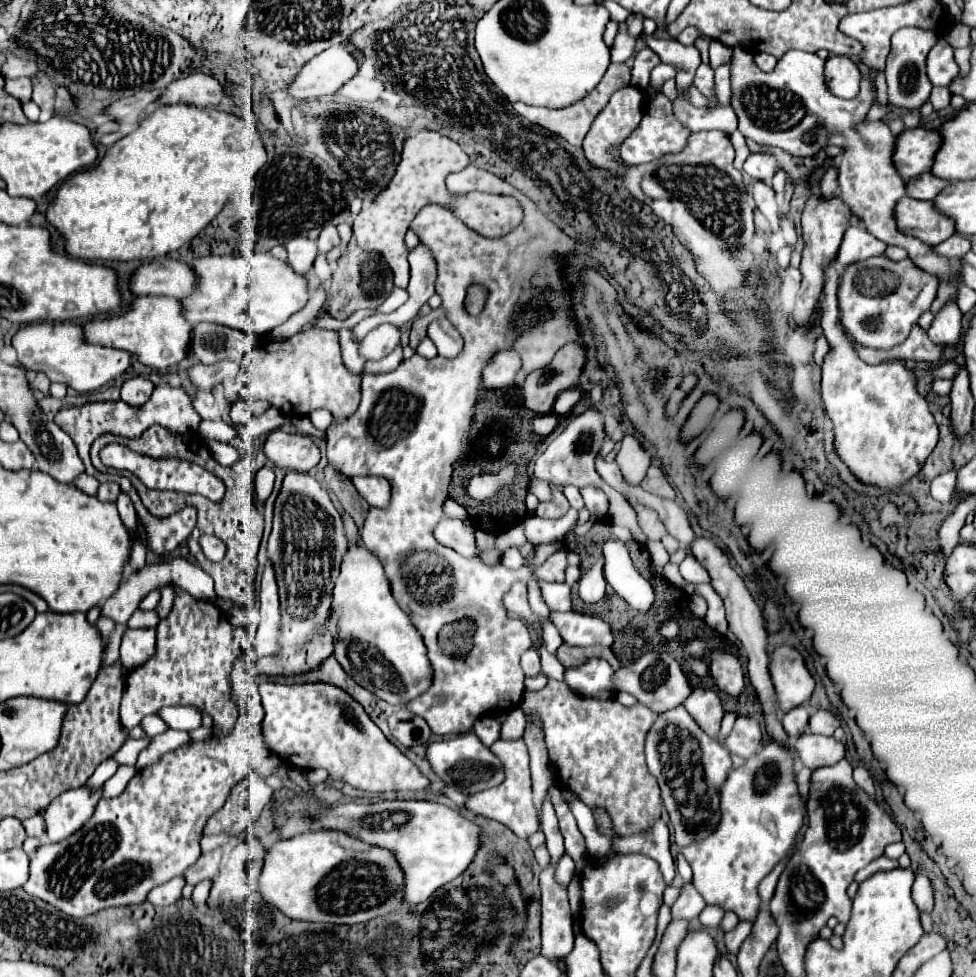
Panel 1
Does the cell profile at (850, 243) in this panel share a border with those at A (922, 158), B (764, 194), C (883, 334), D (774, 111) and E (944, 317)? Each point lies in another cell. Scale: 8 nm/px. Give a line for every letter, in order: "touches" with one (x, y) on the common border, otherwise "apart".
A: apart
B: apart
C: touches (861, 260)
D: touches (873, 235)
E: apart

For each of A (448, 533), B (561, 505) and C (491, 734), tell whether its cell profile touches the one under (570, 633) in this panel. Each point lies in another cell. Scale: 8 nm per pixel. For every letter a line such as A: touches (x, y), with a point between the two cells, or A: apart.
A: apart
B: apart
C: apart

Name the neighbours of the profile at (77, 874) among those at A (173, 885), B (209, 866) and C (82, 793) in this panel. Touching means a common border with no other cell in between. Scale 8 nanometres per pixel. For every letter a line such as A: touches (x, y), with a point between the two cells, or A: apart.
A: touches (161, 884)
B: touches (192, 864)
C: touches (78, 828)

